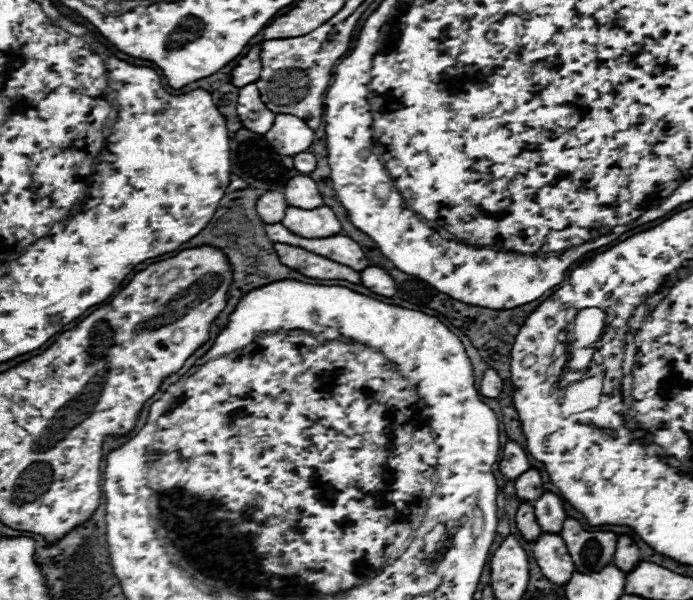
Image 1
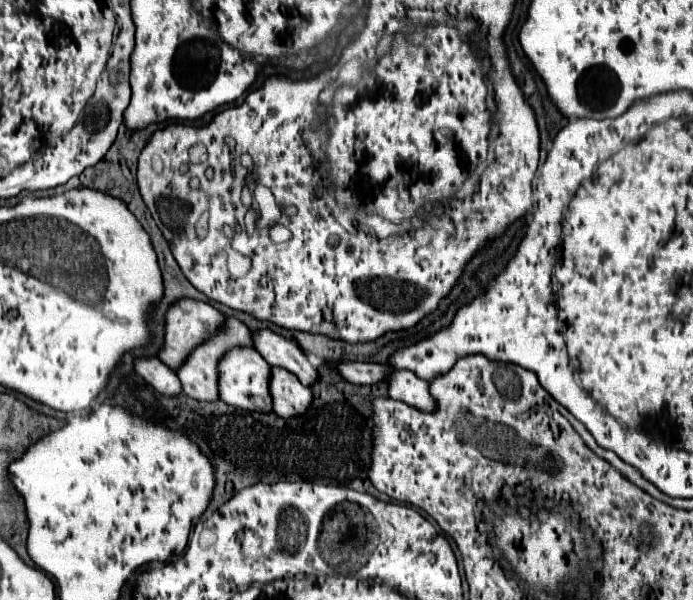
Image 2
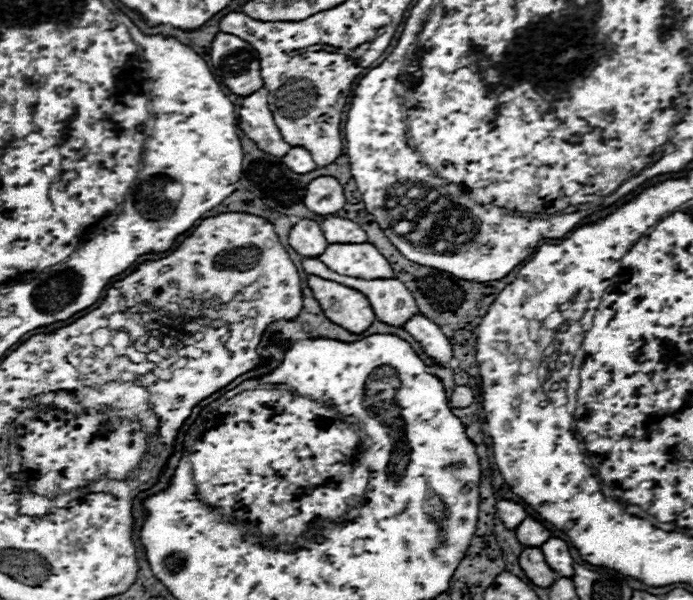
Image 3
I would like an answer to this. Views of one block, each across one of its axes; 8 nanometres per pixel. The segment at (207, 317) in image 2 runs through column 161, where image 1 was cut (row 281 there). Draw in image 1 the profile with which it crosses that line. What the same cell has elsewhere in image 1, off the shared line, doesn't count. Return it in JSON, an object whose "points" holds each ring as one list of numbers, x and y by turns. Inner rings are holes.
{"points":[[274,244,274,250,278,252,278,258,282,264,298,270,300,274,308,276,308,278,322,278,322,280,348,280,354,284,360,284,360,276,358,272,354,272,352,268,332,262,324,256,312,254,304,248,298,246,290,246,290,244]]}

